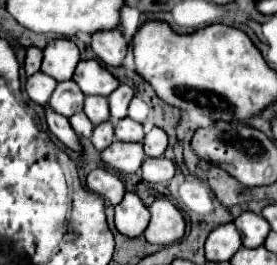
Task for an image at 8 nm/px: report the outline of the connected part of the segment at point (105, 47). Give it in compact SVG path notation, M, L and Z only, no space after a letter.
M119 30L97 32L91 36L91 48L99 56L99 60L107 66L121 66L127 54L127 40Z

